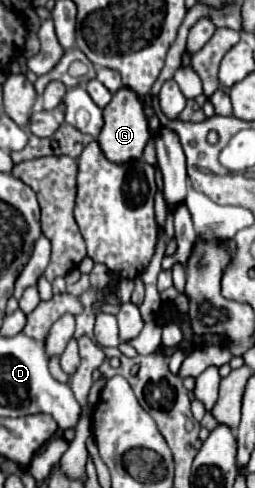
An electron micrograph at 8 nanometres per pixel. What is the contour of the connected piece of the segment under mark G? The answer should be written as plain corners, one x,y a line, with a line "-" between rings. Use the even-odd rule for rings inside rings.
120,88
112,96
110,104
104,108
104,128
98,136
102,152
106,154
108,160
118,164
128,160
138,160
142,158
142,150
148,140
150,140
150,128
148,128
148,118
140,96
132,88

